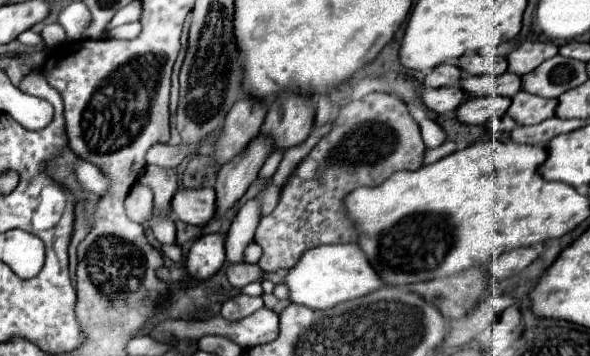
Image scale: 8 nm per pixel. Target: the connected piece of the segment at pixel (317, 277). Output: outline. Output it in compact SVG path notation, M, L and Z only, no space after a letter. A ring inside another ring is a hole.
M355 243L323 245L307 249L301 255L301 259L289 269L283 283L289 289L289 303L317 311L331 309L351 299L359 299L383 287L383 281L375 277L375 271L371 269L371 265L367 265L367 257L363 257L361 249Z

